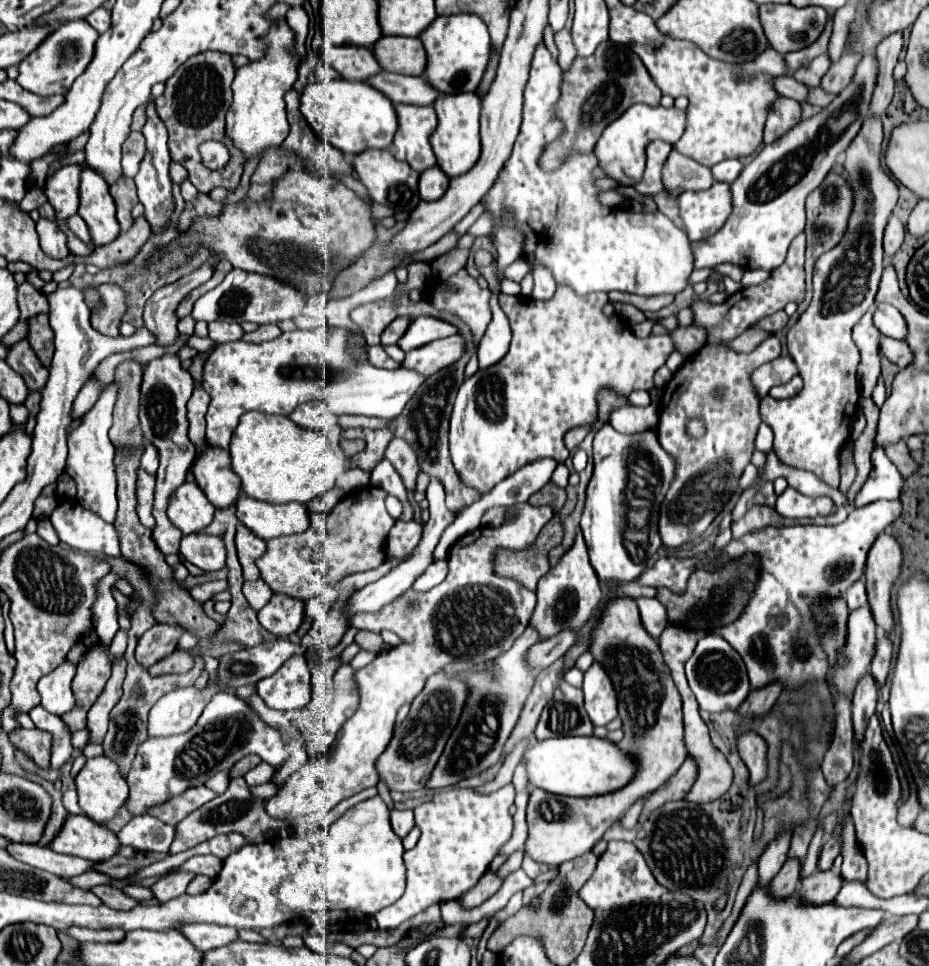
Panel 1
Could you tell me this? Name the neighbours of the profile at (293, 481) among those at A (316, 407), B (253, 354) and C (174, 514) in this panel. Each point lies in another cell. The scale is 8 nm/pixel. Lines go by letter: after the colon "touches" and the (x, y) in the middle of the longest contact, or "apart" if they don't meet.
A: touches (306, 428)
B: touches (248, 412)
C: apart

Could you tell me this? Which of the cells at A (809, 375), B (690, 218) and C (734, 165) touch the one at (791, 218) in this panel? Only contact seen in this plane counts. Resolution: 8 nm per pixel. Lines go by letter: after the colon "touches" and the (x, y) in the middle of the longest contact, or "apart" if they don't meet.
A: touches (856, 134)
B: touches (725, 219)
C: touches (737, 175)

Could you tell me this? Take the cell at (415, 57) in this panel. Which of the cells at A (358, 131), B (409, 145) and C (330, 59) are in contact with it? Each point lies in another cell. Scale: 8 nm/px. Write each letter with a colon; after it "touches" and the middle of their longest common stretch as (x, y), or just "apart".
A: apart
B: apart
C: touches (377, 59)

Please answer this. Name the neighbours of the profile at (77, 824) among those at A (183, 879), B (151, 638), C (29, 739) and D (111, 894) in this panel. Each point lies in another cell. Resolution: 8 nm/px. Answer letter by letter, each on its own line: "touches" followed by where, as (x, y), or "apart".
A: apart
B: apart
C: apart
D: apart

